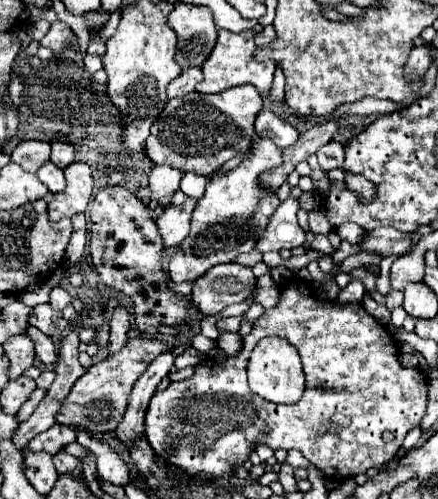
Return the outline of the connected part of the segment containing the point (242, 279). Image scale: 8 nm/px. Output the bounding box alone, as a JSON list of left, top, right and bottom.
[192,263,256,315]

